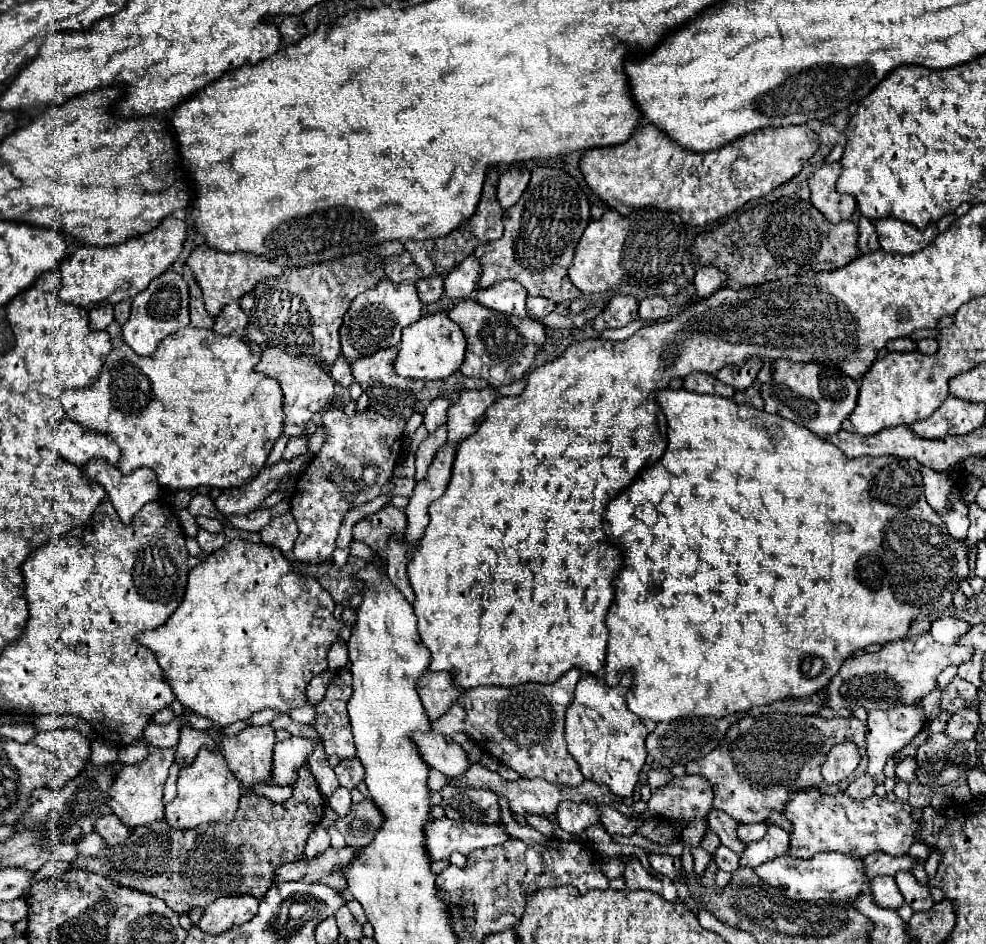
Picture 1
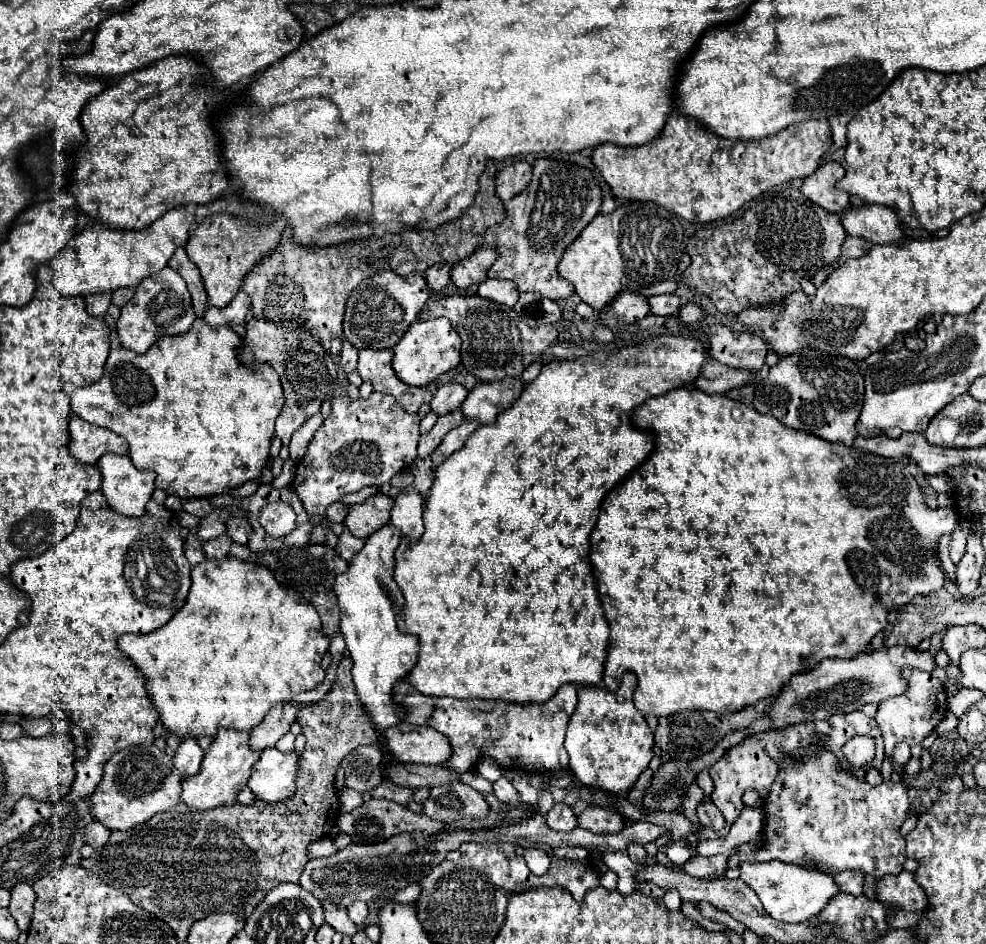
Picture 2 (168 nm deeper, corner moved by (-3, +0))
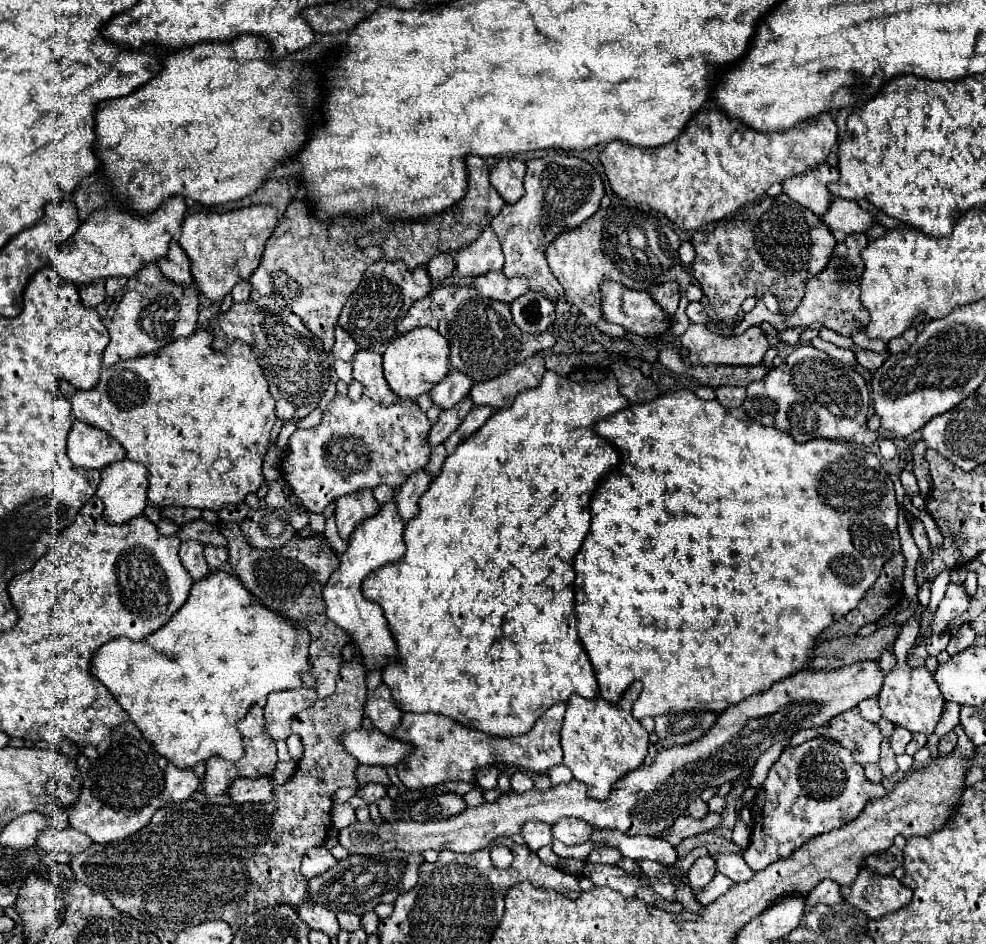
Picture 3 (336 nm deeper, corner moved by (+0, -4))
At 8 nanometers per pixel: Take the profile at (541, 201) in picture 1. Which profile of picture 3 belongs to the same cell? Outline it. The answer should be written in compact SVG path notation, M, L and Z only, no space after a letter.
M550 153L546 157L530 159L526 165L528 171L524 179L524 197L514 205L504 205L502 211L492 219L490 227L498 235L502 253L506 257L504 273L510 277L524 275L532 283L532 291L540 291L548 299L556 301L560 295L564 295L564 291L546 263L544 249L560 231L582 225L598 211L604 195L604 183L588 161L572 155Z

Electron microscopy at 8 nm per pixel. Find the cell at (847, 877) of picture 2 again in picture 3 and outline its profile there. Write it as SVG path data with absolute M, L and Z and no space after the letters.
M824 879L820 881L808 895L806 895L806 905L808 907L814 907L818 903L824 903L824 905L836 905L836 903L842 903L842 893L840 893L840 885L838 883L832 883L830 879Z

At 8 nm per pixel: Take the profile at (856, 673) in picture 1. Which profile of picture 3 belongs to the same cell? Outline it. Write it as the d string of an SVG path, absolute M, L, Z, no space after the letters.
M876 661L854 663L852 667L842 667L840 671L798 671L796 675L776 681L766 693L752 695L744 703L732 705L726 711L722 711L718 721L714 723L714 727L710 731L706 731L700 739L696 739L688 745L668 747L656 755L652 765L648 765L648 767L642 765L642 767L630 771L628 775L624 775L612 787L608 799L604 799L604 801L590 799L586 795L586 787L572 779L570 783L556 785L548 791L538 791L538 789L530 789L526 793L510 791L510 793L500 795L498 801L494 801L494 803L482 803L478 807L462 811L460 815L456 815L452 819L444 819L444 821L436 821L436 823L416 823L412 819L400 819L396 823L386 821L384 825L378 827L372 821L368 821L368 823L356 821L340 831L338 841L352 855L378 855L380 851L392 851L392 849L400 849L400 851L408 851L408 853L424 853L428 849L434 849L434 851L450 849L454 853L474 853L474 851L488 847L496 837L504 837L504 835L510 837L510 835L520 833L520 827L524 825L524 821L536 819L536 821L544 821L544 823L552 825L552 823L556 823L556 819L562 819L562 817L576 817L576 819L582 819L582 821L590 823L592 827L600 827L600 829L612 827L624 835L640 833L640 835L654 837L654 835L660 835L664 829L668 829L680 815L684 815L688 803L692 799L696 799L706 787L720 787L728 781L740 779L742 775L752 771L752 767L756 765L756 759L770 745L774 745L786 737L792 737L796 731L800 731L804 727L820 727L820 725L828 723L832 717L836 717L838 713L858 707L858 703L862 699L876 697L880 693L882 681L884 681L884 675Z

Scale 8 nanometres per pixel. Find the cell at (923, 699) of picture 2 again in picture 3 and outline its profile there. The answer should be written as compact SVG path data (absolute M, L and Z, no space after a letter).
M898 659L896 667L884 677L884 685L880 689L878 701L880 701L882 715L886 719L890 719L894 725L906 727L910 733L920 731L924 735L934 733L934 729L940 721L942 707L946 703L944 697L940 695L940 689L936 687L936 683L932 679L932 673L926 667L916 667L916 669L908 667L906 659Z

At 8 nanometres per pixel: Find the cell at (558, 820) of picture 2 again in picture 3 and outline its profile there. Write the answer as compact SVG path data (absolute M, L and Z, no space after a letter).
M526 821L526 823L522 825L522 831L520 831L520 835L522 835L526 847L528 847L530 851L538 851L540 847L550 845L550 843L552 843L550 827L552 827L552 825L548 825L548 823Z

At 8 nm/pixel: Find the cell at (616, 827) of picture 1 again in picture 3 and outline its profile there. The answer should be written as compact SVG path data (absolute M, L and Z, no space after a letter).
M560 819L552 825L552 839L558 839L566 845L586 843L588 835L592 835L592 827L588 823L580 823L578 819Z

